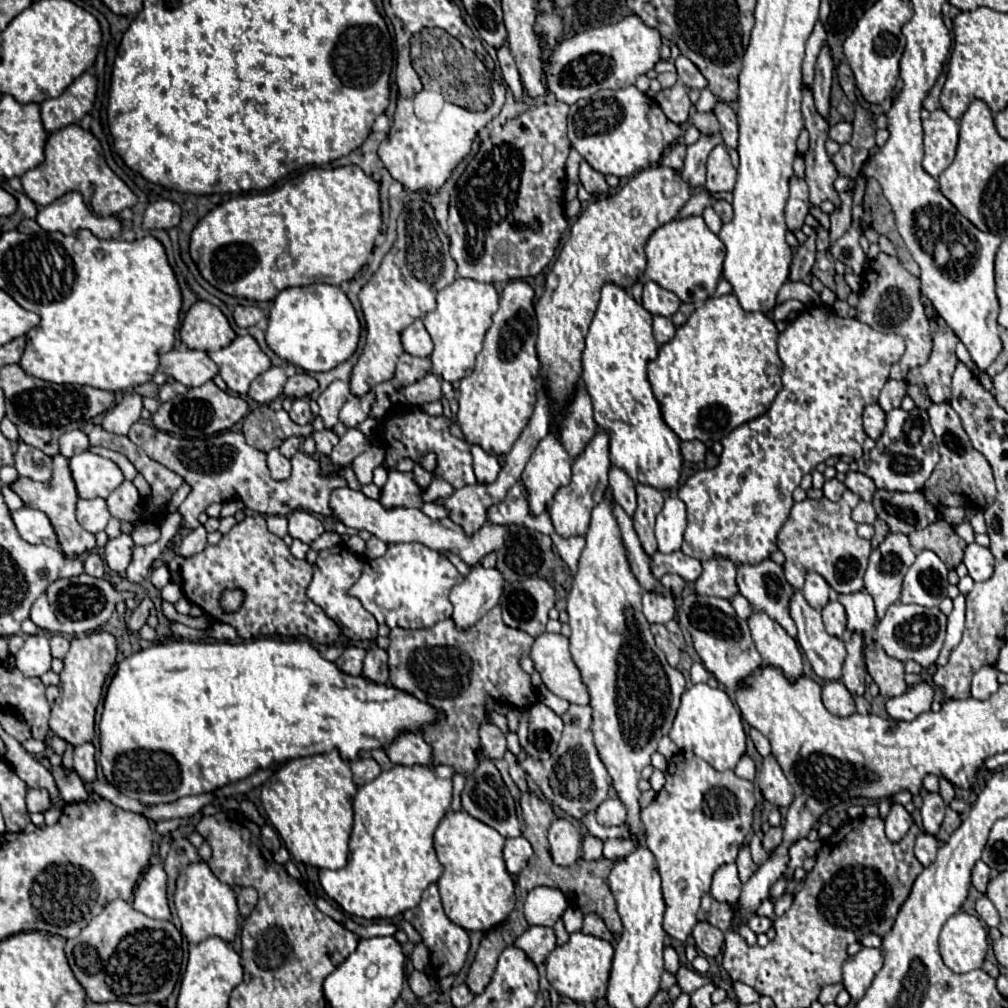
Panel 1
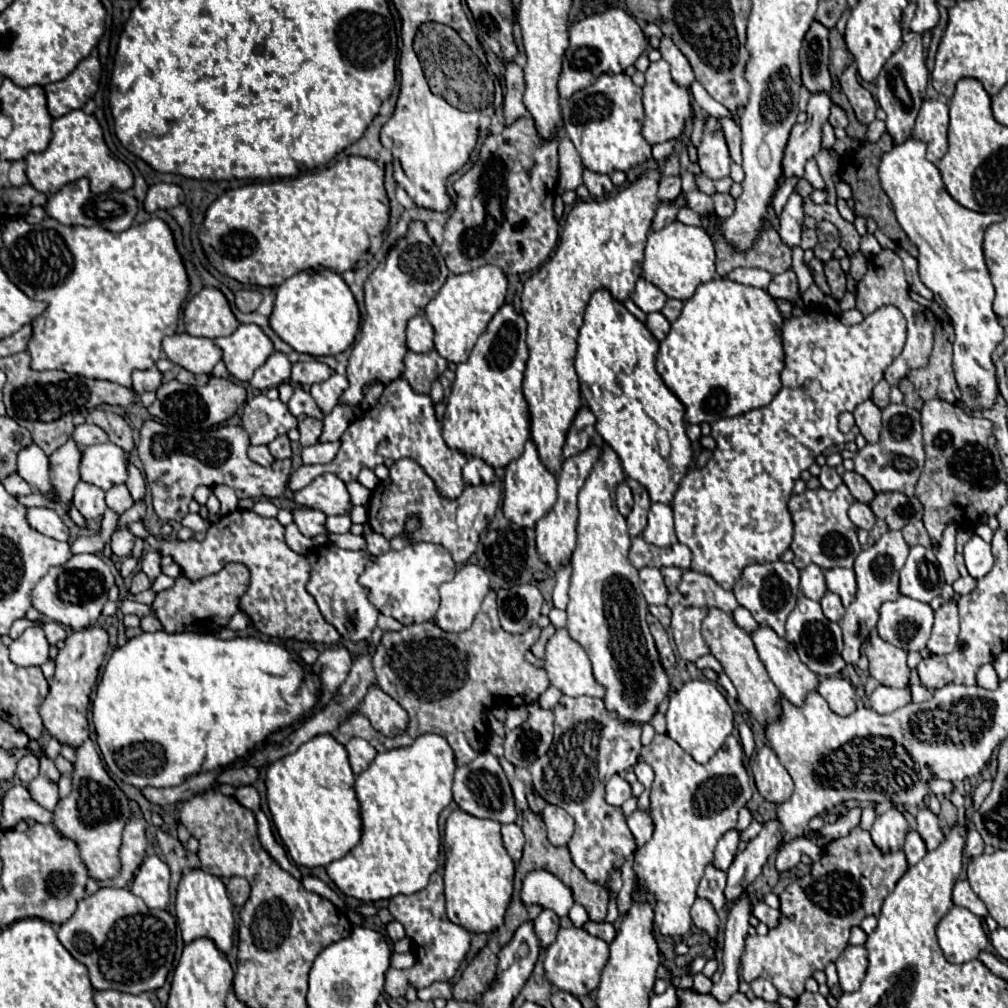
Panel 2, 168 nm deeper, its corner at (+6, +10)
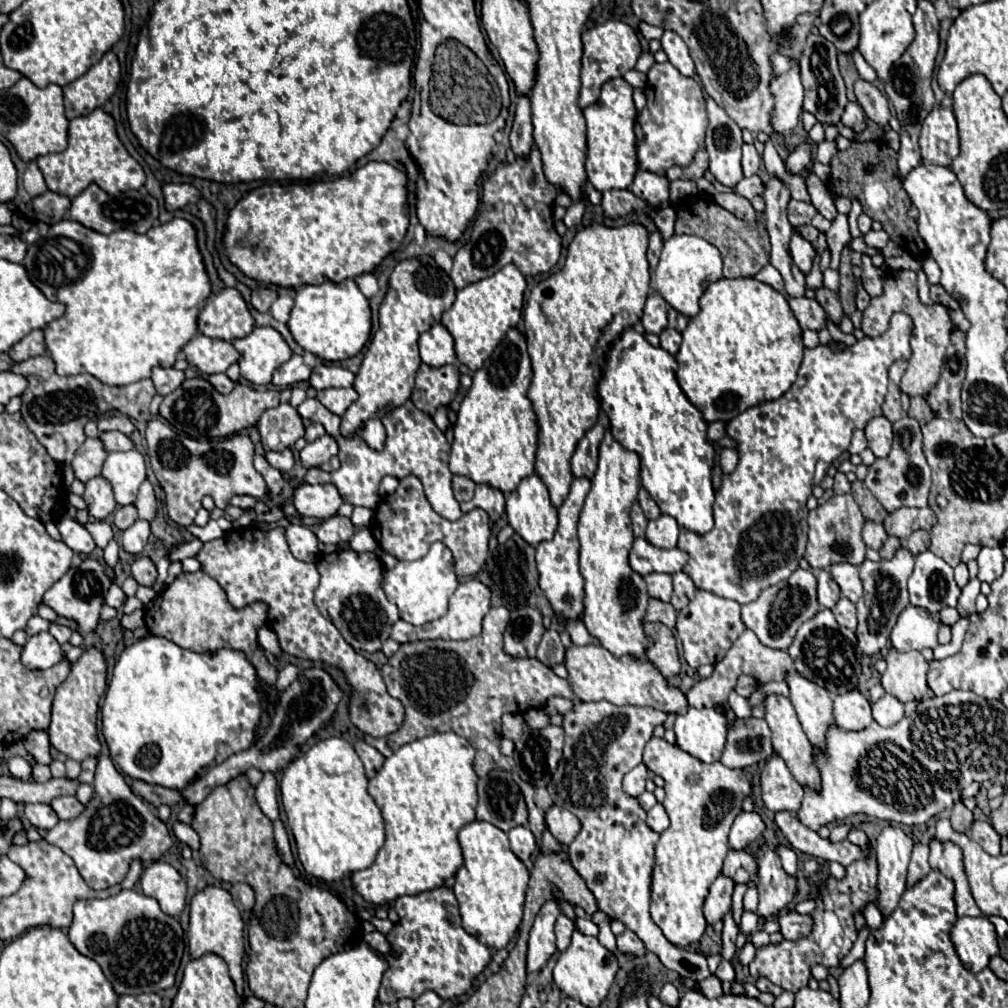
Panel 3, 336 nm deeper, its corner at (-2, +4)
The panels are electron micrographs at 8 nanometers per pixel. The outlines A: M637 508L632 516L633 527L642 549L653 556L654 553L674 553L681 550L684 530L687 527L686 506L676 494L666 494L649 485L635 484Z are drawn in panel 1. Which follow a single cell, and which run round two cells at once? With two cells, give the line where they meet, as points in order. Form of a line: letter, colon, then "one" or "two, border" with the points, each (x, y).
A: two, border (666, 494), (663, 504), (654, 519), (657, 551)

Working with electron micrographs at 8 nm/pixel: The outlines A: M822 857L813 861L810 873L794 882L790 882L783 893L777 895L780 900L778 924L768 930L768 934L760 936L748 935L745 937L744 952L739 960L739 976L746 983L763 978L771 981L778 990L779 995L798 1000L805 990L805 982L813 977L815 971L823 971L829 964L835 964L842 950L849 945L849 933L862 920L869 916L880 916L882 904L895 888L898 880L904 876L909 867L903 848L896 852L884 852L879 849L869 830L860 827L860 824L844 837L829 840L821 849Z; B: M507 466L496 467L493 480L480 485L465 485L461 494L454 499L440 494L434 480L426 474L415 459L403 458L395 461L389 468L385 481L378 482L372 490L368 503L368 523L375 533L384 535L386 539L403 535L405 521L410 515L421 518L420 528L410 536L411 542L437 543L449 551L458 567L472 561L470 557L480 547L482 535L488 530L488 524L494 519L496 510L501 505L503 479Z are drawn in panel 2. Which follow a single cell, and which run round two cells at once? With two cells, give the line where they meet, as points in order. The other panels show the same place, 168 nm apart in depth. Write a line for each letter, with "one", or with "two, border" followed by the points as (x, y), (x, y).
A: one
B: one

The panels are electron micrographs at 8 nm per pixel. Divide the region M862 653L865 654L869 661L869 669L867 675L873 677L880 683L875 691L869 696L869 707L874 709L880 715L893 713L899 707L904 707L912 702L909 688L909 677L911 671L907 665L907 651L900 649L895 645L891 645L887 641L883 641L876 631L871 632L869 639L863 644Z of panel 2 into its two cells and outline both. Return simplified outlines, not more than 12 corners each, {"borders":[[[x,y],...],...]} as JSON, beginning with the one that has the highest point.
{"borders":[[[876,631],[863,644],[867,675],[881,685],[909,687],[907,651]],[[879,685],[869,707],[880,715],[912,702],[910,688]]]}

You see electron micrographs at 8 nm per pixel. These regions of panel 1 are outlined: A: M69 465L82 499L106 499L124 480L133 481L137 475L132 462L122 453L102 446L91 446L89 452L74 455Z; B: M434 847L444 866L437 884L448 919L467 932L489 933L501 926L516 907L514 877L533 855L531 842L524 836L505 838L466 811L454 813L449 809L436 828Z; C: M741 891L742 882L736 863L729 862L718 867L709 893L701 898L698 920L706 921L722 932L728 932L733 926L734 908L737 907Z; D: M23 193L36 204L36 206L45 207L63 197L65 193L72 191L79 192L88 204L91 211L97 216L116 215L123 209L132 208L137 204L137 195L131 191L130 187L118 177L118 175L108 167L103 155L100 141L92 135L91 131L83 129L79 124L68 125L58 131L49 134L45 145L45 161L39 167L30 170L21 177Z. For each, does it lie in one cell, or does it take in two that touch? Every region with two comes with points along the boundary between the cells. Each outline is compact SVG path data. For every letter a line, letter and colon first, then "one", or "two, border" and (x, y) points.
A: two, border (89, 452), (109, 458), (119, 468), (125, 479)
B: two, border (506, 838), (502, 850), (502, 858), (506, 869), (514, 876)
C: two, border (709, 892), (715, 899), (734, 907)
D: one

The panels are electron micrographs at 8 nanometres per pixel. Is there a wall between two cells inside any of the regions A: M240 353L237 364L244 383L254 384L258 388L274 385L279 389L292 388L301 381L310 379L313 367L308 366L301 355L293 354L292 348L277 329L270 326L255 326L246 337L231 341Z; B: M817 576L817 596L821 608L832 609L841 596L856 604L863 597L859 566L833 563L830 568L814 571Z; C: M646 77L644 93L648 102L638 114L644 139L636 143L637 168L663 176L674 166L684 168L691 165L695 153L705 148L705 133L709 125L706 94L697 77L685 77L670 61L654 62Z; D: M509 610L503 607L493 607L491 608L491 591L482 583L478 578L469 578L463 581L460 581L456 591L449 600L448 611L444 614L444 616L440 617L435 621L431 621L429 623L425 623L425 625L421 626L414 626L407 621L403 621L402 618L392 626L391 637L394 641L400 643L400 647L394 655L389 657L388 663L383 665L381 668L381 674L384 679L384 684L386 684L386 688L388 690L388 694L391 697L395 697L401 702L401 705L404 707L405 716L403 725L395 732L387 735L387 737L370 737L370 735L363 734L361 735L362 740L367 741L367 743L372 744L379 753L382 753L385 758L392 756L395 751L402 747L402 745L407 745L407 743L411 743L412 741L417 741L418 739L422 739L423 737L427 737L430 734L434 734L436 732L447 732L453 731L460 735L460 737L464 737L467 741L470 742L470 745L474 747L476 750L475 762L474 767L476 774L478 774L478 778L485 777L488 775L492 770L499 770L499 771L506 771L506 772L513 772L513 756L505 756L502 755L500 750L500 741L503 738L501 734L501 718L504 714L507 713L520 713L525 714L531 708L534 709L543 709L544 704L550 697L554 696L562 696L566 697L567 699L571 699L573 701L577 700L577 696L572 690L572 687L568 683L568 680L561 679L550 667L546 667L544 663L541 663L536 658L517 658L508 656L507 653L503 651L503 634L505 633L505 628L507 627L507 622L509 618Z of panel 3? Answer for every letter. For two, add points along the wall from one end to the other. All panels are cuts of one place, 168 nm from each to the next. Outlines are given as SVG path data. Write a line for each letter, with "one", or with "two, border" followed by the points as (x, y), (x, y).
A: two, border (293, 354), (272, 374), (271, 384)
B: two, border (829, 568), (829, 573), (839, 586), (841, 595)
C: one
D: two, border (490, 607), (483, 616), (480, 632), (475, 636), (458, 640), (416, 640), (400, 644)

